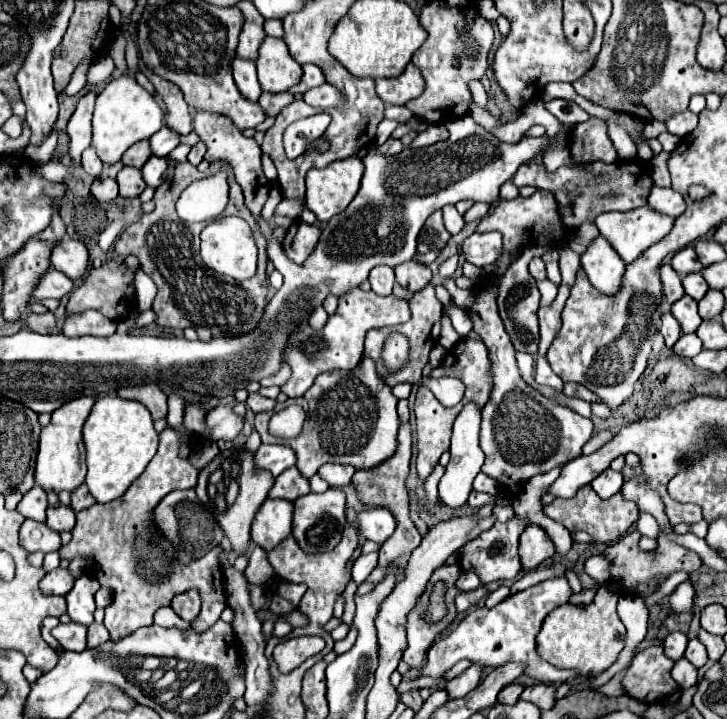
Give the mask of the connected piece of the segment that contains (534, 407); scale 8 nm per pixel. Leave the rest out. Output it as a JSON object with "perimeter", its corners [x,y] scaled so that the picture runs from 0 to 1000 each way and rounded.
{"perimeter":[[[670,395],[670,401],[656,398],[651,406],[653,420],[645,428],[645,439],[651,448],[651,462],[667,476],[673,487],[678,526],[678,542],[673,559],[664,567],[662,587],[662,623],[667,629],[664,656],[684,668],[695,684],[700,684],[703,679],[711,682],[730,662],[774,648],[777,643],[799,634],[799,623],[816,604],[816,587],[796,579],[785,567],[750,554],[719,531],[711,515],[708,484],[684,431],[681,395]]]}

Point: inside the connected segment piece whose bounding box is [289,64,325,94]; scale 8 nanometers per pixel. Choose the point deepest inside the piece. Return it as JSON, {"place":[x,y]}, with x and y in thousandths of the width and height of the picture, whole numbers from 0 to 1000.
{"place":[429,106]}

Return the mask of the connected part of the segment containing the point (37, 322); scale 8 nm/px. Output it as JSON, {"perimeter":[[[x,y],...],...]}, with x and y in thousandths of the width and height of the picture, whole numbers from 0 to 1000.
{"perimeter":[[[62,434],[62,437],[40,437],[37,445],[34,445],[34,453],[45,462],[54,462],[54,465],[81,465],[81,453],[78,453],[78,445],[76,445],[76,437],[73,434]]]}

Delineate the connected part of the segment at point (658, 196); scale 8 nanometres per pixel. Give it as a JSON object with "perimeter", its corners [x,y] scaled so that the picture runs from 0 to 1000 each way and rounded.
{"perimeter":[[[901,259],[895,264],[890,287],[909,295],[909,298],[923,300],[923,303],[931,303],[937,295],[942,295],[939,273],[923,261],[906,261],[906,259]]]}

